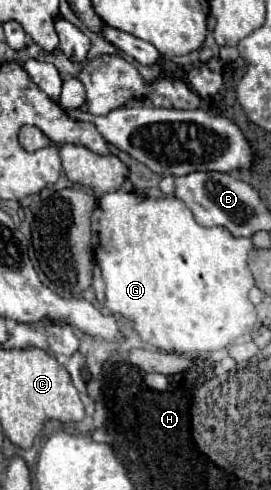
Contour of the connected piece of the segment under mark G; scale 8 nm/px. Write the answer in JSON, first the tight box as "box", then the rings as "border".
{"box":[92,191,254,353],"border":[[[114,191],[100,197],[94,213],[92,213],[92,249],[96,253],[96,261],[102,269],[102,279],[106,283],[106,309],[116,315],[124,315],[134,321],[134,329],[140,333],[142,341],[154,345],[160,351],[174,351],[174,353],[194,353],[194,351],[218,351],[228,347],[234,339],[248,333],[248,291],[254,287],[254,277],[248,273],[248,247],[252,249],[250,239],[236,239],[224,227],[202,227],[194,221],[192,211],[176,197],[162,197],[150,199],[142,193],[124,193]]]}

